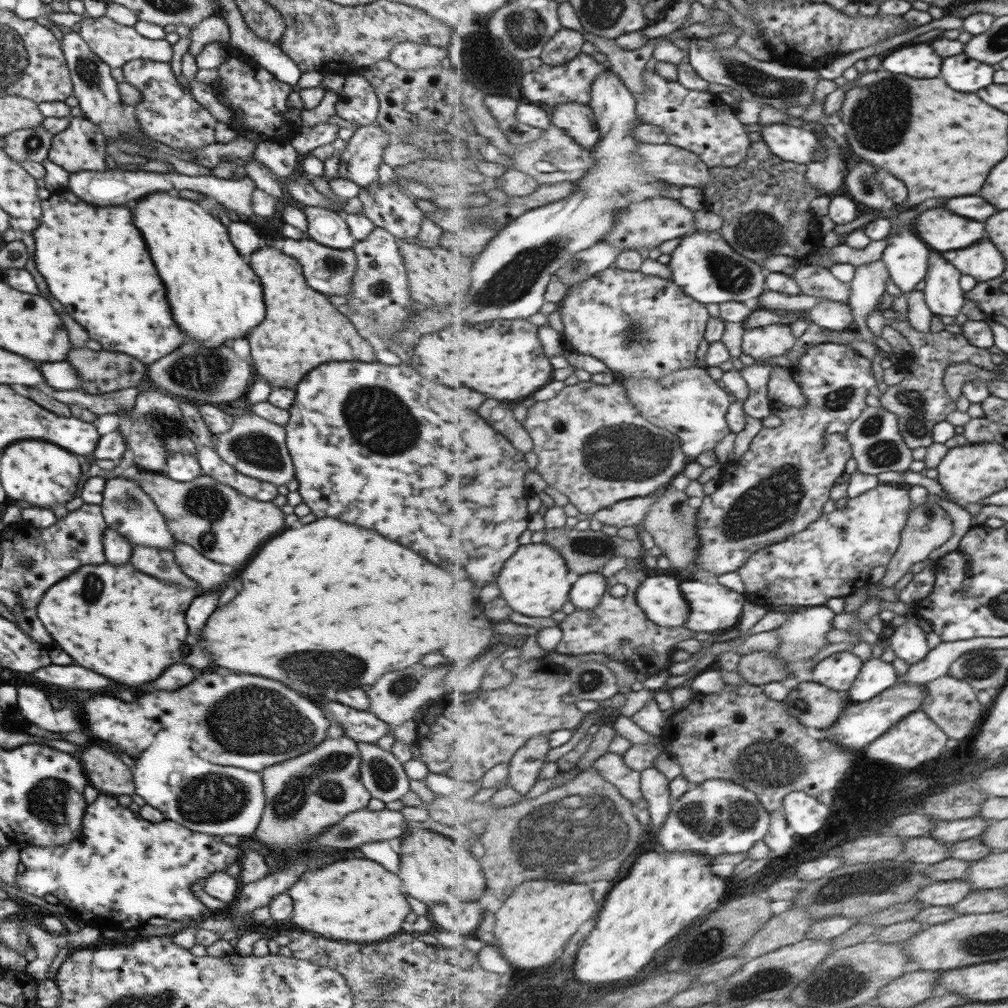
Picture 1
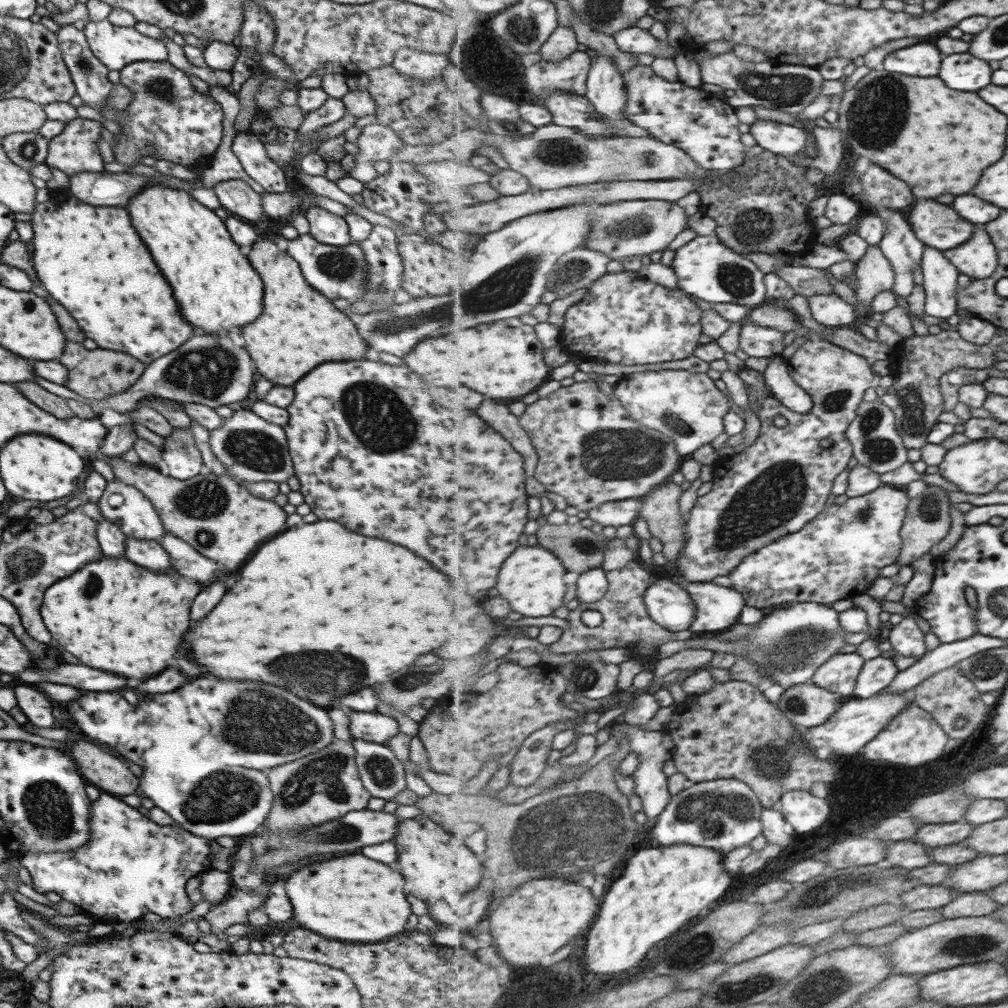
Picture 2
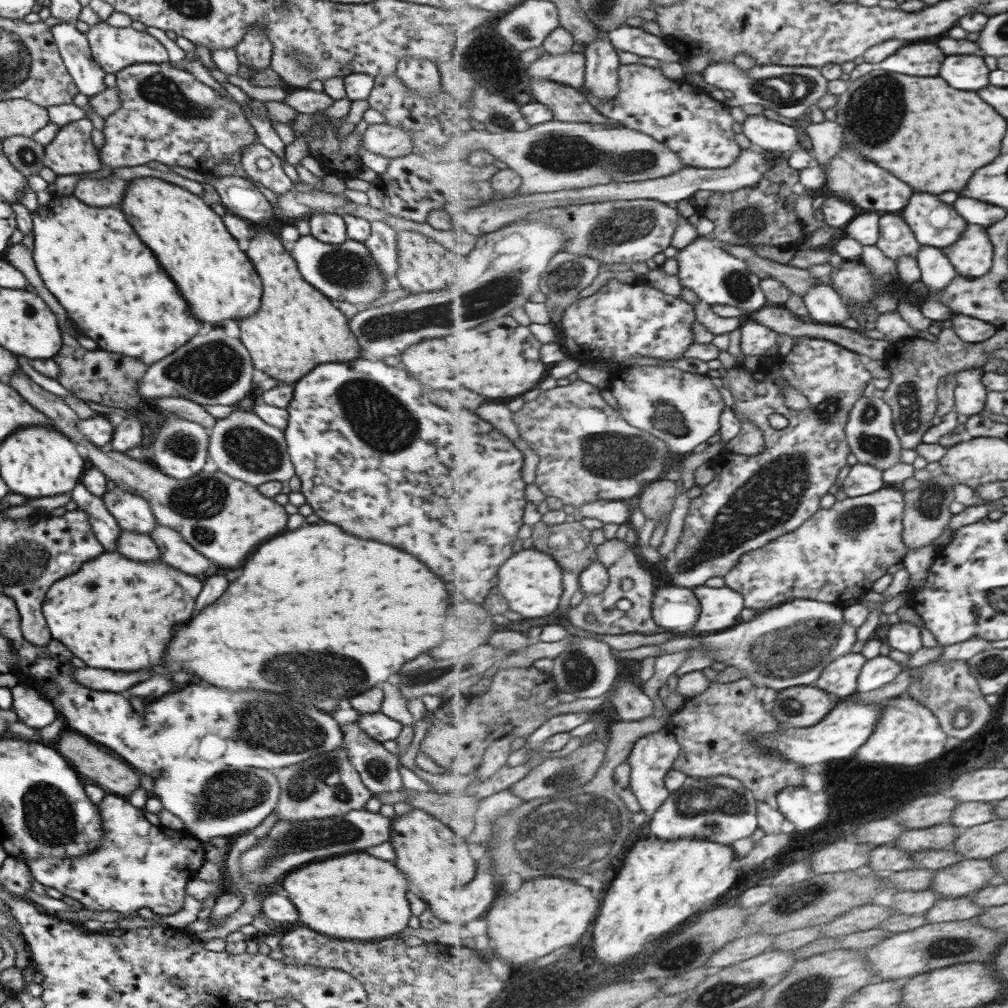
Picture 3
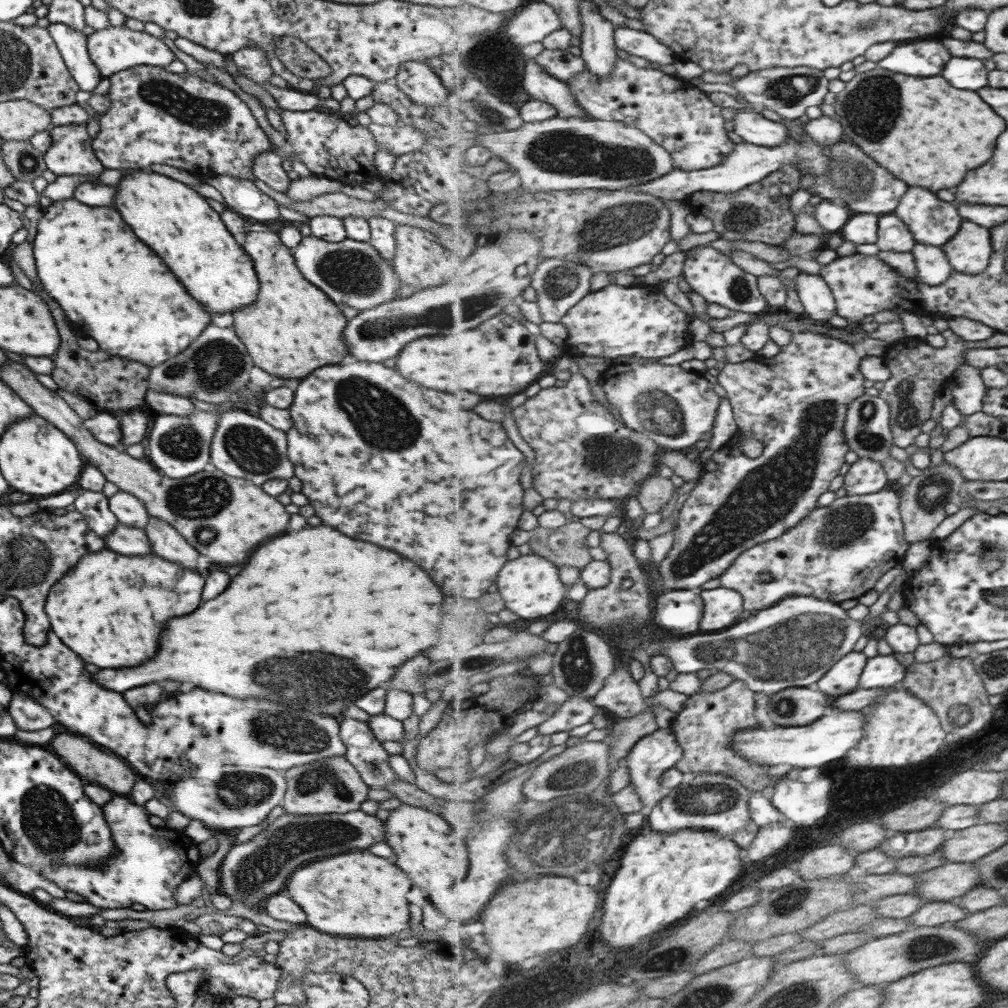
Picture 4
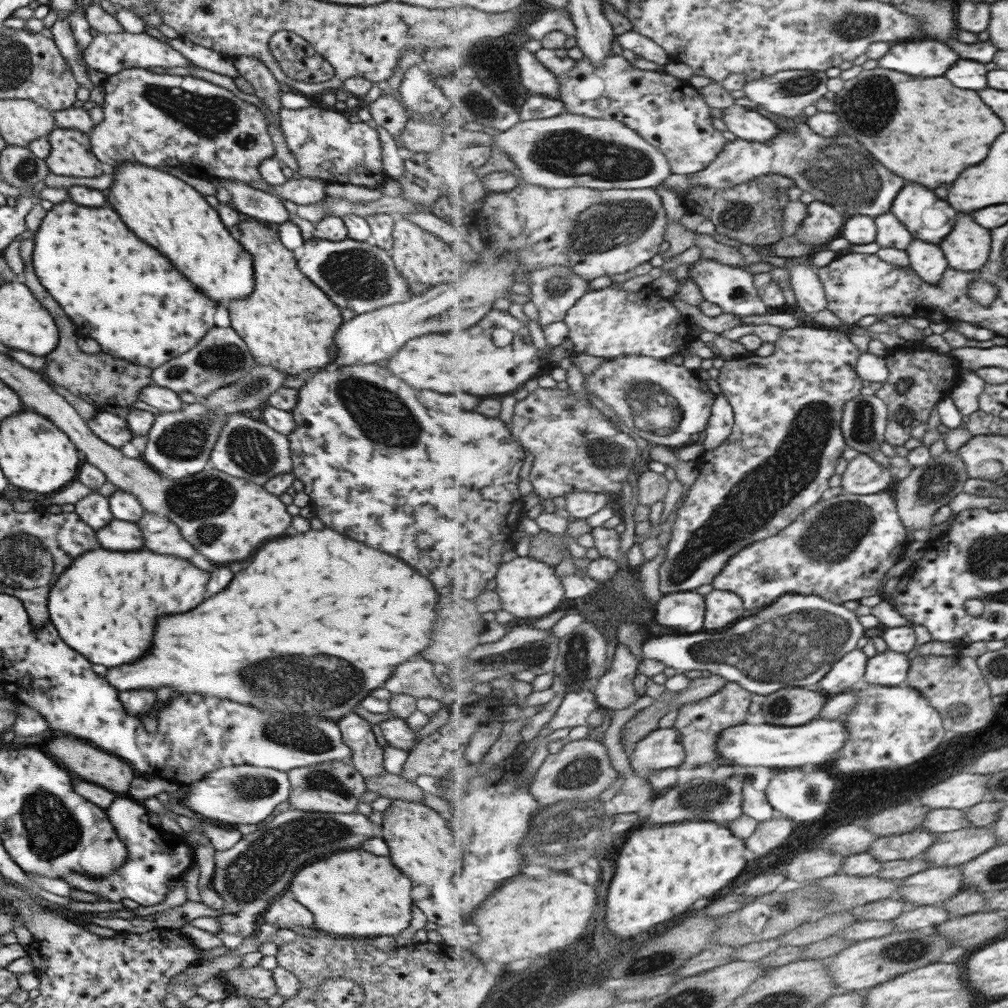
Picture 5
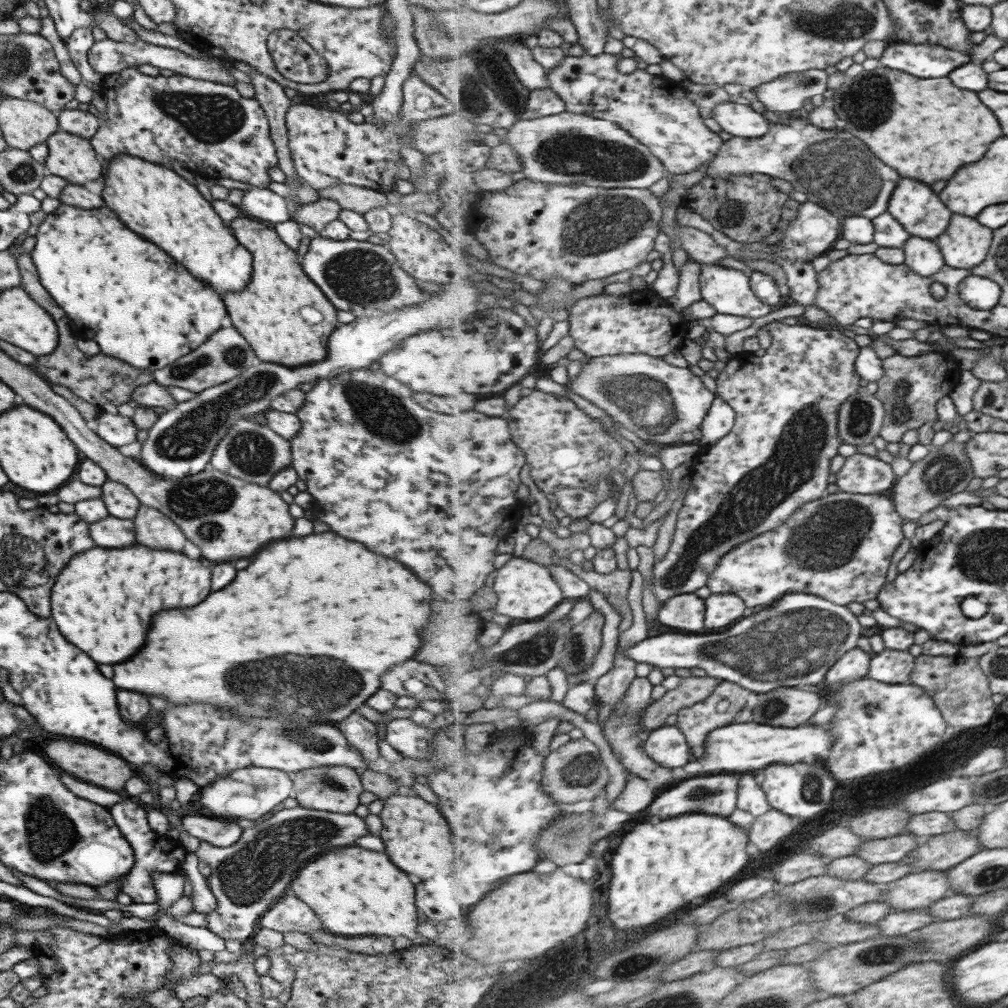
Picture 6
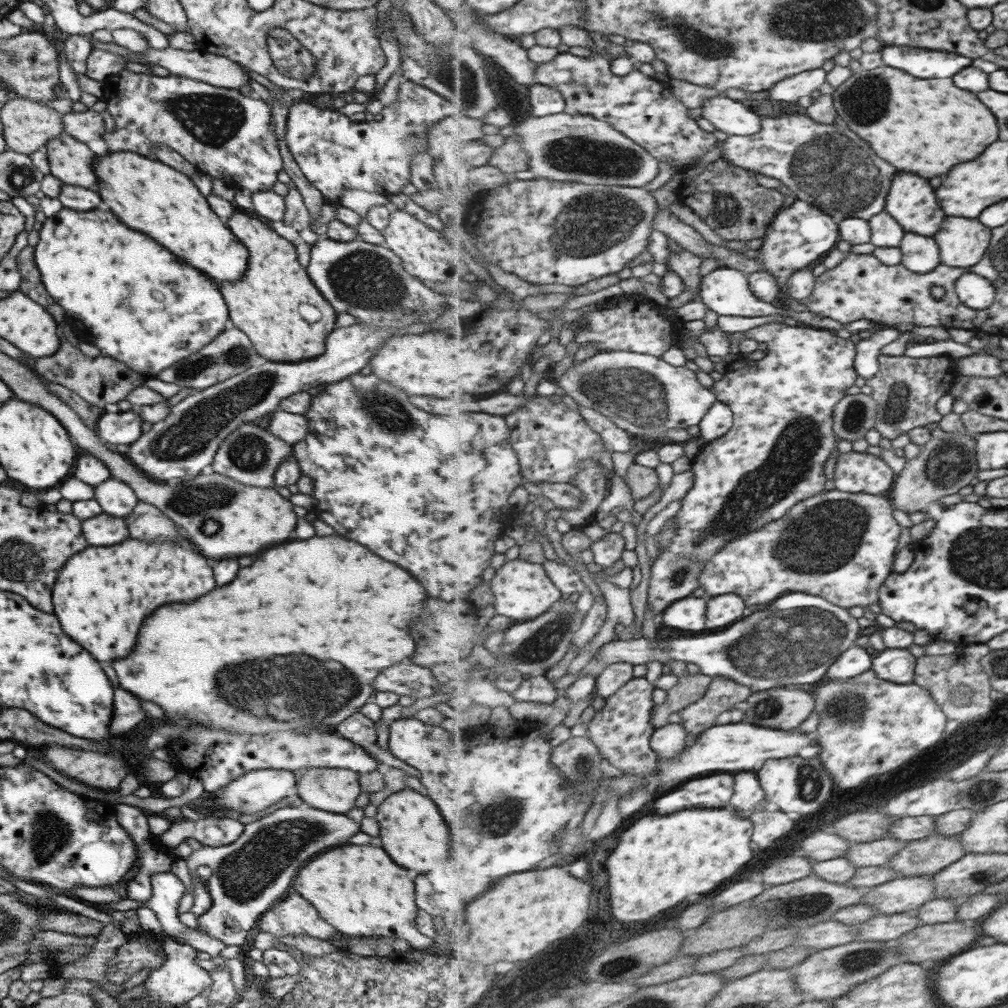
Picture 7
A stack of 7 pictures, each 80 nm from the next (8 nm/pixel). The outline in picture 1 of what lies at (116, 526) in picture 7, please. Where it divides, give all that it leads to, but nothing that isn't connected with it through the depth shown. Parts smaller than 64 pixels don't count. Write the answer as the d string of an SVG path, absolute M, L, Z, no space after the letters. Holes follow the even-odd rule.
M131 545L131 564L153 578L165 580L169 584L195 588L195 581L185 578L179 565L174 561L174 556L169 551L151 548L148 546Z

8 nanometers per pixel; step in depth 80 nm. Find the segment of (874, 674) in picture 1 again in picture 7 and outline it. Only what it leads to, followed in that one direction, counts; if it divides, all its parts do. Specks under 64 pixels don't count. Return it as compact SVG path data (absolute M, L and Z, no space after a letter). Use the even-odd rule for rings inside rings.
M888 648L878 653L872 669L882 678L897 684L914 682L918 658L909 649Z

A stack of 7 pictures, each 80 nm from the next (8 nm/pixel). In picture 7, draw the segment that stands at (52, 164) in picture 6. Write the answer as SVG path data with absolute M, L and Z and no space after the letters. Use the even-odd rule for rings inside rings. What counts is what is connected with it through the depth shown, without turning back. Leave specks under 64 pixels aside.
M62 132L44 146L49 174L64 185L89 188L95 184L91 160L95 154L83 142Z

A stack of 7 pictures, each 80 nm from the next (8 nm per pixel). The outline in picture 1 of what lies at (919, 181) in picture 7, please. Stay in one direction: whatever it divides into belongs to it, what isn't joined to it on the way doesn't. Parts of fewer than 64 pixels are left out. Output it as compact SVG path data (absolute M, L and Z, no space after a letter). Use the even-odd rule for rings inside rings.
M947 208L925 210L912 227L932 250L941 253L969 248L985 238L985 224L957 216Z

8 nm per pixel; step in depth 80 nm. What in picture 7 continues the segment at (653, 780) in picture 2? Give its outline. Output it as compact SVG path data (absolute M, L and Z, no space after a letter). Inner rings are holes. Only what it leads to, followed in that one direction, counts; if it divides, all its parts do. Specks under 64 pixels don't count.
M683 723L667 724L656 730L652 737L652 747L660 760L679 758L688 747L691 736L683 728Z

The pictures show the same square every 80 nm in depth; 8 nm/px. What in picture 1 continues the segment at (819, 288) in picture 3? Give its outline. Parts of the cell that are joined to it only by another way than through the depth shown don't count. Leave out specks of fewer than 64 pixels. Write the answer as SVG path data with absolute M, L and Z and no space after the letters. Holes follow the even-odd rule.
M821 299L815 308L809 311L811 320L818 326L841 332L849 328L849 324L854 320L852 308L848 303Z

